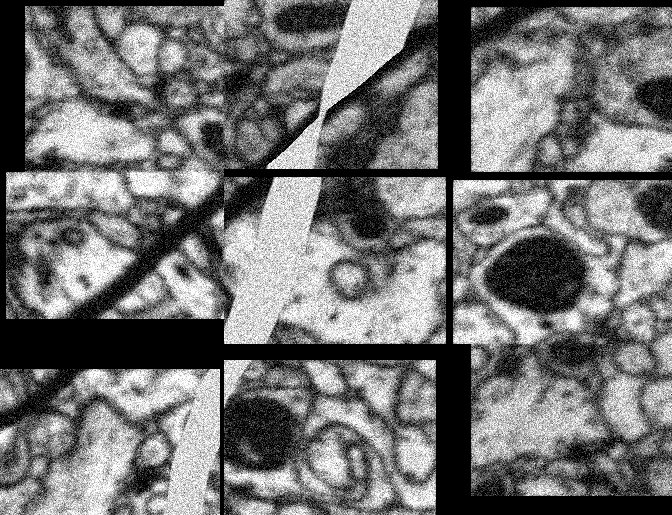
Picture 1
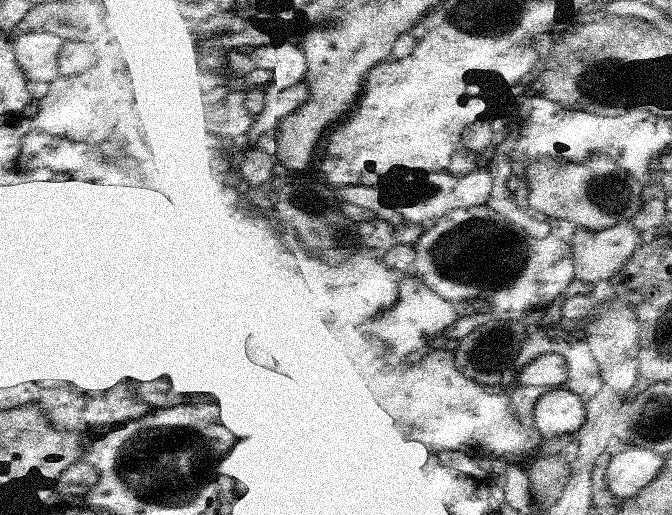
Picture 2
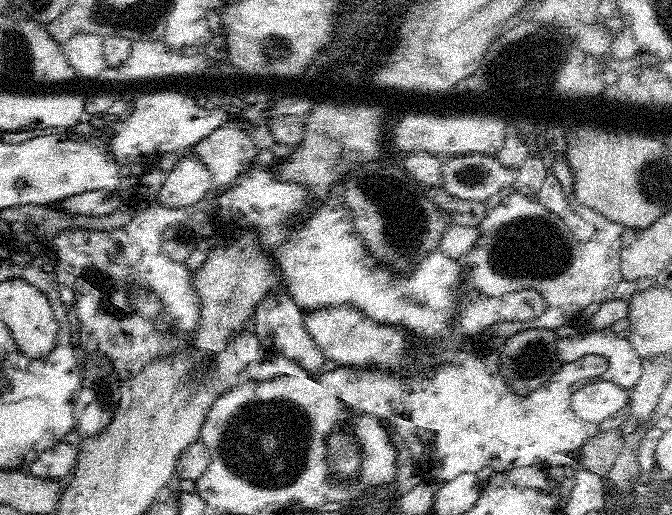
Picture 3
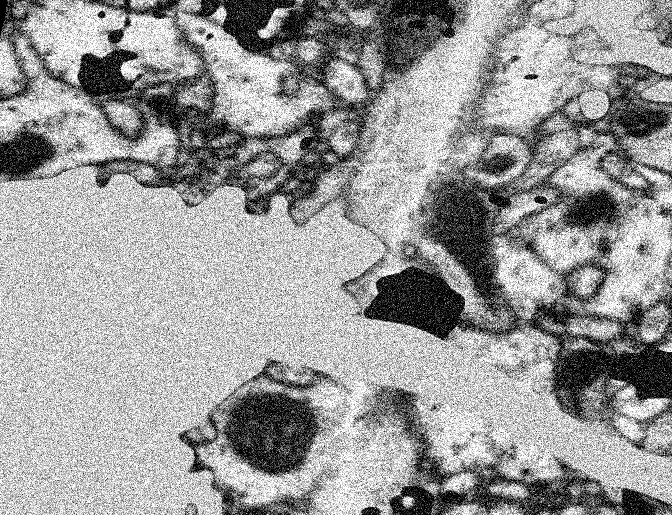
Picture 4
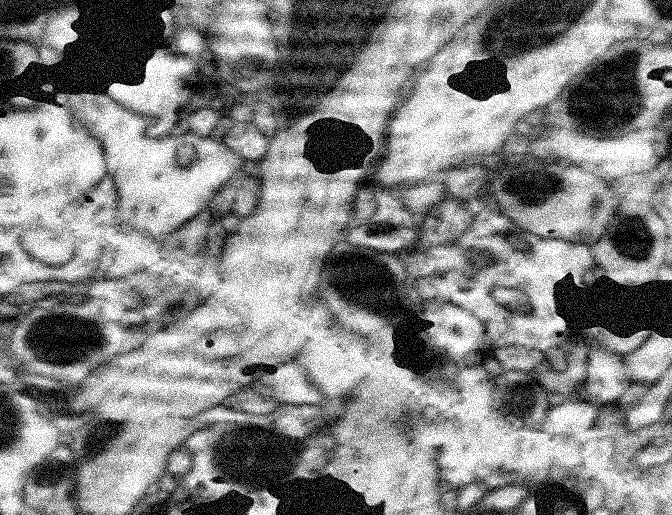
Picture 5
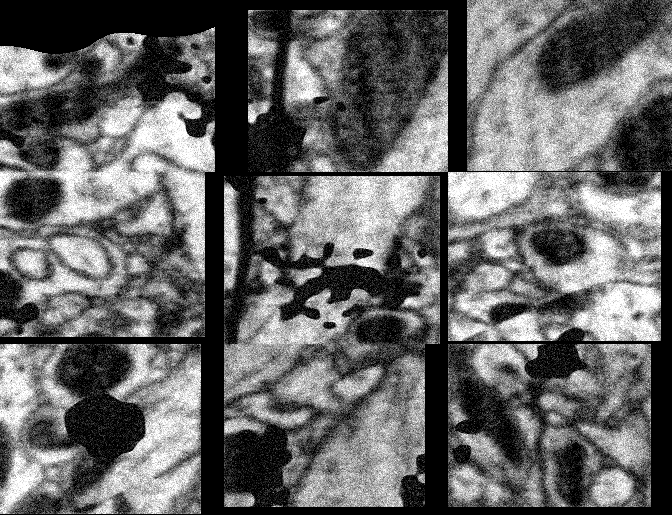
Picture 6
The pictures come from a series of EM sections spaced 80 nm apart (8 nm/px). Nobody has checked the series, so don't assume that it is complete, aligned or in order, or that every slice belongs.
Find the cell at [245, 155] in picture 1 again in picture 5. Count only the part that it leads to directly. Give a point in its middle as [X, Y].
[245, 138]

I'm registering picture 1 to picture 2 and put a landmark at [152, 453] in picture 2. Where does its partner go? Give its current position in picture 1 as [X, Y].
[239, 421]

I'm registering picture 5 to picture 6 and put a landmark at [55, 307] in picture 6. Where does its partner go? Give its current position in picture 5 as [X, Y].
[13, 295]

